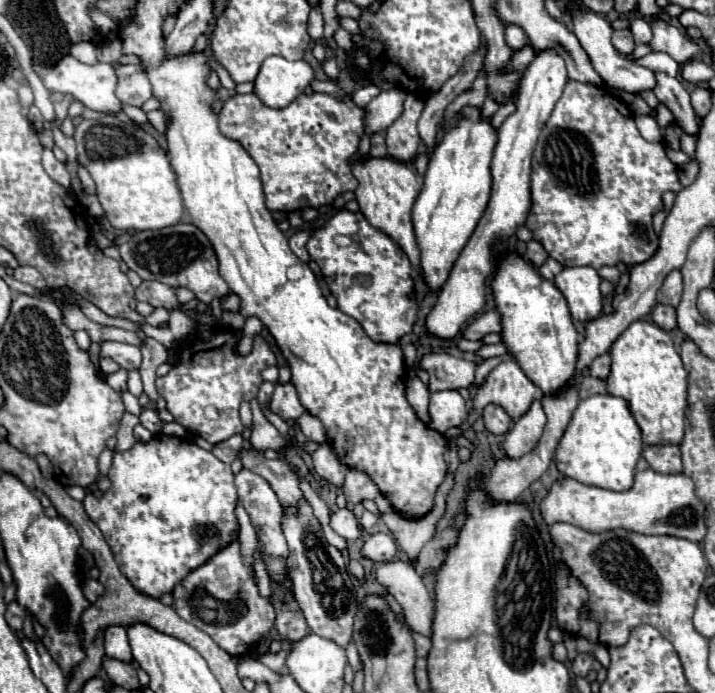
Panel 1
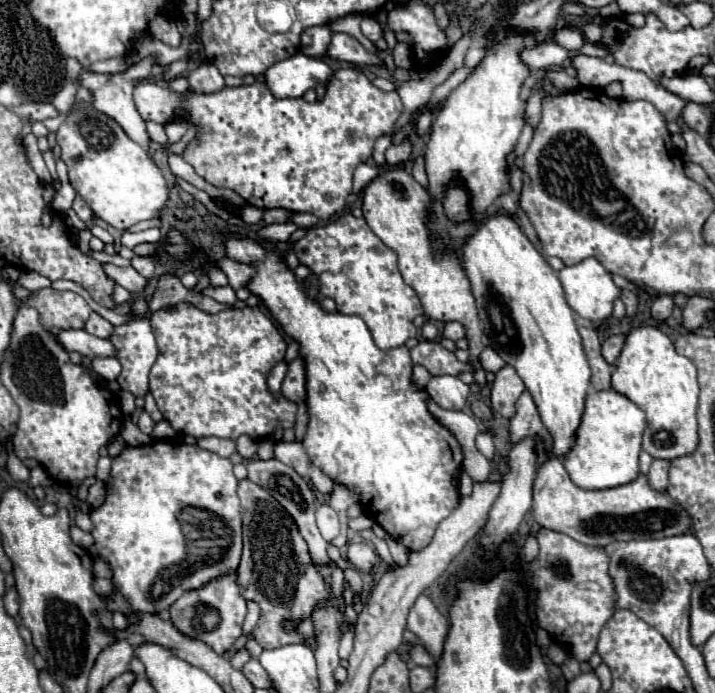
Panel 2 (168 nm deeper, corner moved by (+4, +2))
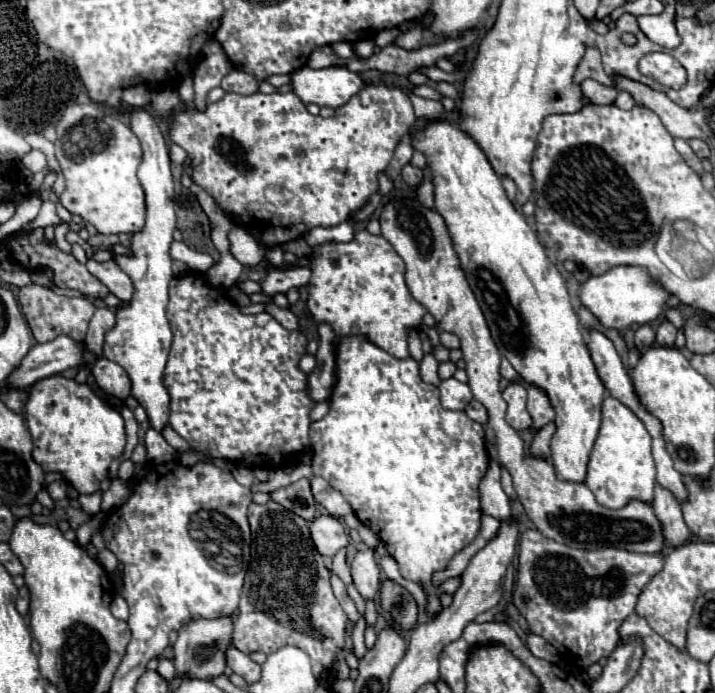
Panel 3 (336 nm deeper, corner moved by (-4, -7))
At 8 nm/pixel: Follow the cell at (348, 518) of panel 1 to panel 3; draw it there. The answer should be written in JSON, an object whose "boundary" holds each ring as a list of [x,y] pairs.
{"boundary":[[[320,515],[310,523],[310,537],[324,557],[334,557],[336,551],[350,541],[344,523],[332,515]]]}

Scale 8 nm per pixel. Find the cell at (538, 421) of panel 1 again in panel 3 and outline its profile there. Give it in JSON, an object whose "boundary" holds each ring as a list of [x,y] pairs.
{"boundary":[[[530,385],[530,389],[528,389],[528,413],[532,415],[534,429],[544,427],[556,415],[554,407],[552,407],[548,395],[546,395],[546,391],[536,387],[536,385]]]}

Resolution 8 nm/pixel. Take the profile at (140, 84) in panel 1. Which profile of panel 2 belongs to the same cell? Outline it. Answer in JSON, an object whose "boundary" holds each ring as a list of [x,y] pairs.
{"boundary":[[[354,68],[334,72],[330,86],[322,100],[306,102],[304,98],[276,100],[264,82],[252,86],[228,88],[224,86],[214,94],[174,94],[168,88],[152,82],[140,82],[134,88],[134,106],[144,120],[168,124],[172,112],[184,106],[190,112],[190,122],[200,126],[198,136],[186,146],[182,158],[194,166],[196,174],[202,176],[216,188],[228,188],[240,194],[248,204],[270,210],[286,208],[292,212],[310,212],[322,220],[340,212],[346,206],[346,198],[352,192],[352,174],[358,164],[372,156],[372,148],[378,136],[394,130],[396,118],[402,114],[402,102],[396,92],[382,92],[370,84],[370,80]]]}

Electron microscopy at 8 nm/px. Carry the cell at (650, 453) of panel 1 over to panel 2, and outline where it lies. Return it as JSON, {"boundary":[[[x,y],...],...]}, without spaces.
{"boundary":[[[652,460],[648,480],[654,490],[666,490],[668,488],[668,468],[670,460]]]}

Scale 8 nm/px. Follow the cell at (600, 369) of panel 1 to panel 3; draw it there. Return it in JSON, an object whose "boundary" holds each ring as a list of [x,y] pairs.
{"boundary":[[[642,325],[642,327],[634,333],[634,343],[636,343],[638,349],[646,347],[646,343],[648,343],[648,347],[654,345],[654,339],[656,339],[656,335],[654,335],[654,331],[652,331],[650,325]]]}

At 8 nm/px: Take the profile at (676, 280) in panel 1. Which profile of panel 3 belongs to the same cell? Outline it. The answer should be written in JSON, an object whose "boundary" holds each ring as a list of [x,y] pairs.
{"boundary":[[[664,321],[656,331],[656,343],[662,347],[672,347],[676,341],[676,327],[670,321]]]}

